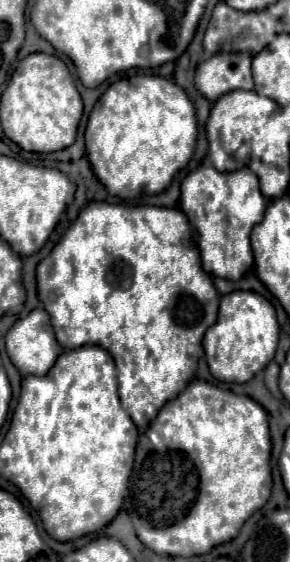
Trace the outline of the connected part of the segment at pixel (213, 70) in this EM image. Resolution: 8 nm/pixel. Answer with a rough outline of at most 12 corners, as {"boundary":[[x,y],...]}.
{"boundary":[[246,53],[210,57],[196,67],[208,101],[254,89]]}

